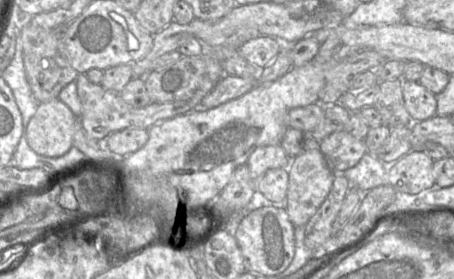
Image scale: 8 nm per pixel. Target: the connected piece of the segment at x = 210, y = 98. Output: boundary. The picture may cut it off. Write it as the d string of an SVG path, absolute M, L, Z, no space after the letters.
M223 75L213 89L201 100L198 108L211 109L217 107L225 102L243 96L256 85L257 82L253 78Z

